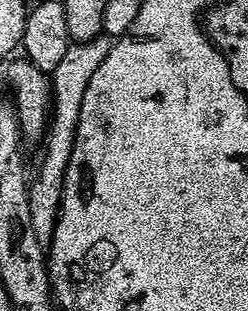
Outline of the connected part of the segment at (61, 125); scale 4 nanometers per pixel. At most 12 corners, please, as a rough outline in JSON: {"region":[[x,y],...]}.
{"region":[[114,40],[70,42],[29,181],[31,225],[53,240],[87,85]]}

